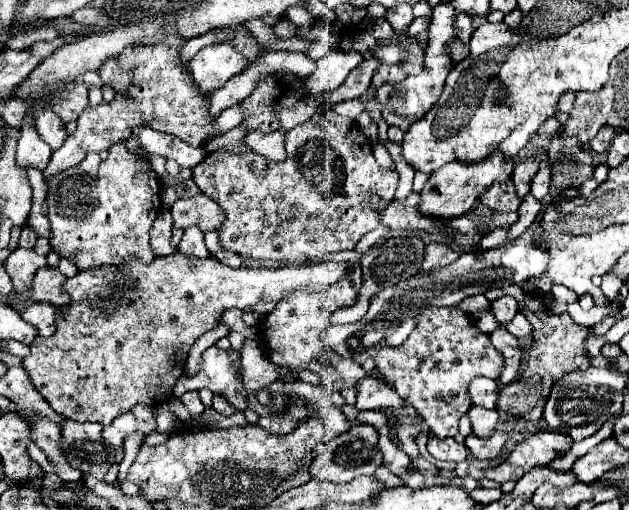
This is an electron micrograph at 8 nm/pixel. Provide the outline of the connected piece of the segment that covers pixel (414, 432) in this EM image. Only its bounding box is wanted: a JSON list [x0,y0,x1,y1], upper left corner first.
[385,403,423,457]

